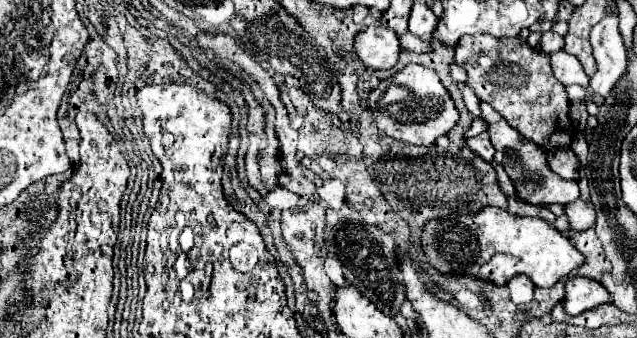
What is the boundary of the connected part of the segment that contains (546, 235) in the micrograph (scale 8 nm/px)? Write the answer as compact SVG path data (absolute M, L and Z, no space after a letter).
M484 206L478 214L456 214L456 216L442 216L442 218L436 218L436 220L430 220L430 222L426 222L424 224L424 228L422 228L422 236L420 236L420 242L422 242L422 252L424 252L424 256L426 256L426 260L428 260L428 264L432 266L432 268L436 268L440 274L448 274L448 276L468 276L468 270L466 270L466 274L460 270L460 266L464 266L462 262L458 262L458 260L466 260L468 264L466 264L466 268L470 266L470 278L480 278L480 280L486 280L486 282L492 282L494 286L504 286L510 278L514 278L514 276L518 276L518 274L524 274L524 276L528 276L532 282L534 282L534 286L536 288L552 288L560 278L564 278L564 276L568 276L572 270L578 270L580 268L580 264L582 264L582 254L570 244L570 240L568 238L564 238L556 228L552 228L548 222L544 222L544 220L540 220L540 218L524 218L524 216L512 216L512 214L508 214L506 210L502 210L502 208L494 208L494 206Z

